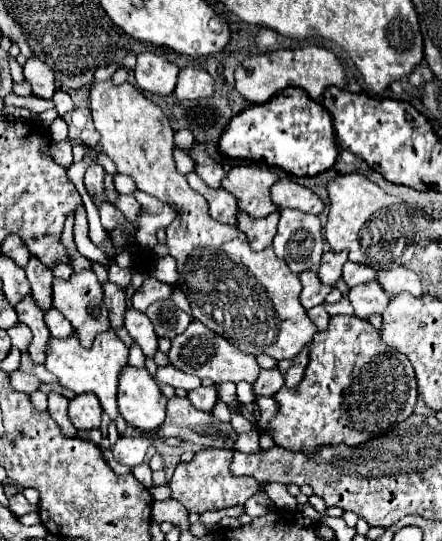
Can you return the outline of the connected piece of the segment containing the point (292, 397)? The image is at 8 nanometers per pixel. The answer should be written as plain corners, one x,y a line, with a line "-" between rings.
337,315
329,319
327,331
315,333
309,345
309,365
301,383
295,389
281,387
273,395
279,409
269,419
267,431
271,433
275,445
289,451
315,453
319,447
339,443
355,447
369,439
385,435
397,423
403,423
413,413
417,397
417,379
409,359
403,353
389,349
381,339
379,329
375,329
367,319

